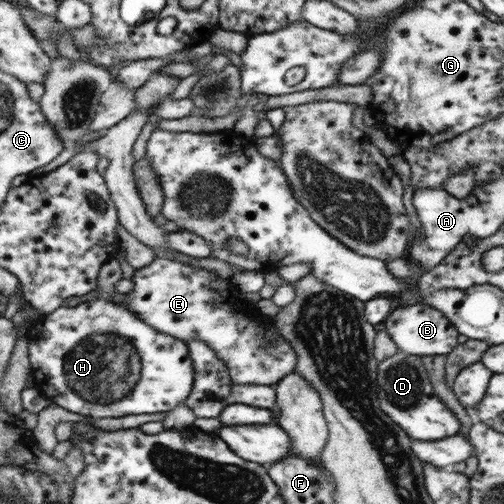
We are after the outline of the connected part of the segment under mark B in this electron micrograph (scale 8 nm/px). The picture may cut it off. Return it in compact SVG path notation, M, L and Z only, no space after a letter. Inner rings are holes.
M416 303L406 308L396 307L395 309L386 318L384 324L398 350L419 357L434 356L434 354L448 355L458 345L458 329L436 308L428 304Z

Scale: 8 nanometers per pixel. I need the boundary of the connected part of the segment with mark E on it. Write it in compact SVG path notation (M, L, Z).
M156 257L148 266L136 270L130 279L134 282L134 288L126 294L127 301L124 301L122 306L162 333L177 337L184 342L196 338L206 343L210 350L214 351L214 355L218 355L218 359L226 363L234 383L274 386L286 374L295 370L297 356L288 340L281 335L278 335L276 340L268 340L268 331L275 328L272 323L274 319L262 315L254 306L241 304L239 301L241 291L231 279L222 278L211 270L190 266L166 257Z

